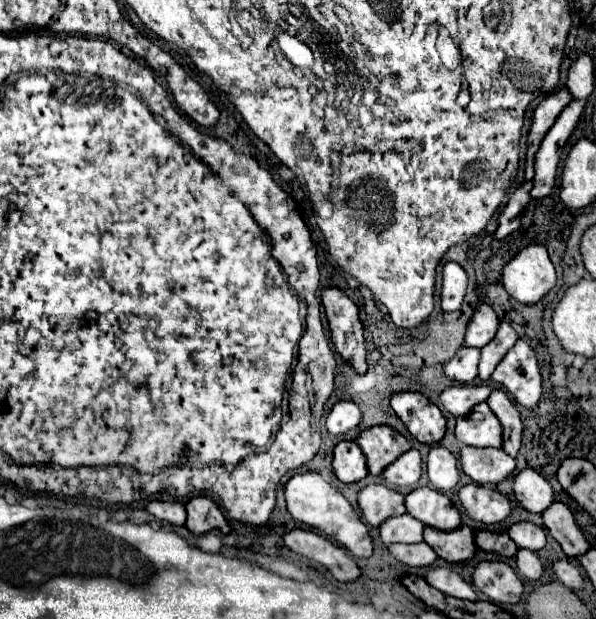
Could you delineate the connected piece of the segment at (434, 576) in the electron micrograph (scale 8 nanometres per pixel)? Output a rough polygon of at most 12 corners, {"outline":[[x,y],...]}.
{"outline":[[430,568],[426,582],[464,600],[478,600],[474,588],[450,568]]}

